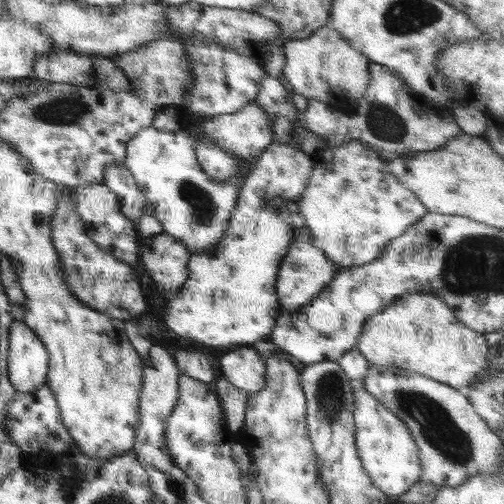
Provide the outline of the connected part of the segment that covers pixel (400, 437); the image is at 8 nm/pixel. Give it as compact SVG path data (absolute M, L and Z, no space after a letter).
M357 386L354 396L355 442L363 468L379 490L400 497L421 481L421 461L414 438L404 422L364 387Z

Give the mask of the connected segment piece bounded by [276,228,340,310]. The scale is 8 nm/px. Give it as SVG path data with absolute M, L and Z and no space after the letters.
M308 228L299 231L288 246L288 252L280 264L280 272L276 278L276 295L281 308L295 310L308 304L322 290L326 290L326 286L334 280L339 270L334 261L324 255L324 251L312 244L312 234Z

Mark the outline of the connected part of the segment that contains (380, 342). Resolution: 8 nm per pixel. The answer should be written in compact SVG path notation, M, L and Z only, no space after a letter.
M418 292L400 296L378 314L368 317L358 338L356 349L366 358L369 366L400 368L400 370L416 372L465 391L475 381L478 372L489 364L488 347L484 335L459 322L452 309L440 297L432 293Z

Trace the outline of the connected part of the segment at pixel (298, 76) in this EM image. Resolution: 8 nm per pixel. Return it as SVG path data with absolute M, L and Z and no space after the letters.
M329 20L325 26L314 31L308 38L291 39L285 43L287 49L285 51L284 80L288 80L288 86L290 85L294 93L303 96L308 101L316 100L324 102L329 106L336 106L336 108L338 106L346 108L348 97L350 97L350 106L356 106L356 104L359 104L360 98L364 96L364 92L366 92L370 83L368 66L370 66L371 60L352 47L342 37L342 33L336 31L332 25L333 22Z

